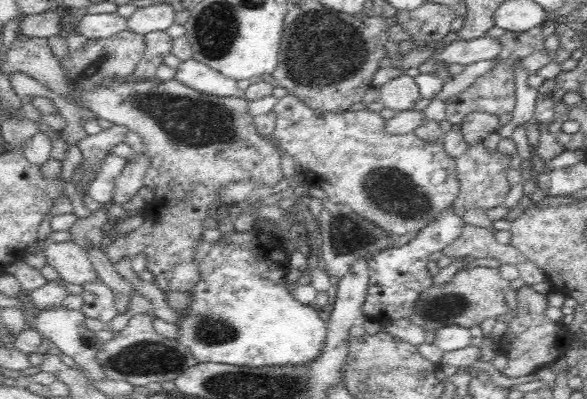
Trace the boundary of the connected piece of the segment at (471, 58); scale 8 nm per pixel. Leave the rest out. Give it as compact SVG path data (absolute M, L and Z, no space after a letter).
M484 37L466 42L456 39L437 54L437 59L448 64L469 65L476 61L496 59L502 51L498 38Z

